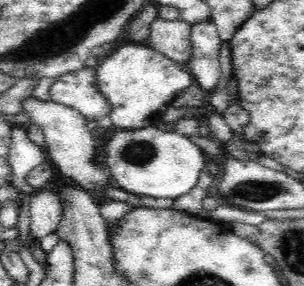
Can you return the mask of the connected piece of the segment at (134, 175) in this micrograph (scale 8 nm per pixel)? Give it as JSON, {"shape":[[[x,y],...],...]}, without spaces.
{"shape":[[[147,126],[138,130],[117,130],[105,145],[105,163],[118,187],[138,196],[163,197],[175,199],[191,191],[198,183],[200,173],[210,164],[205,162],[201,148],[193,144],[179,132],[161,130],[157,126]]]}

